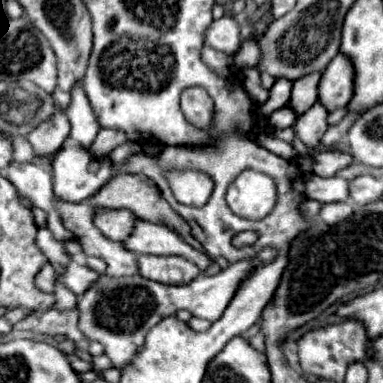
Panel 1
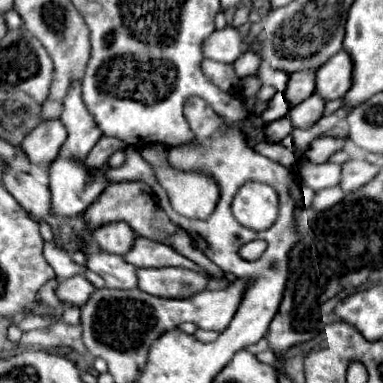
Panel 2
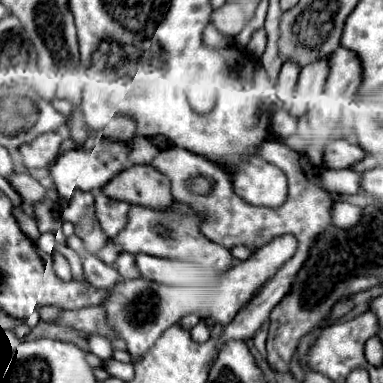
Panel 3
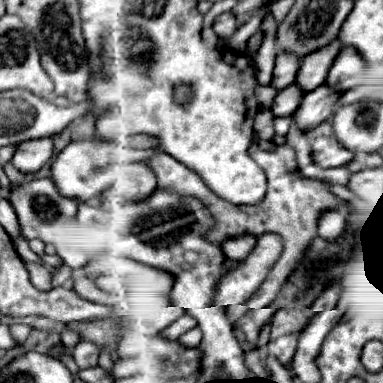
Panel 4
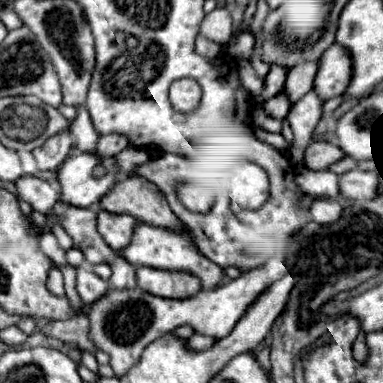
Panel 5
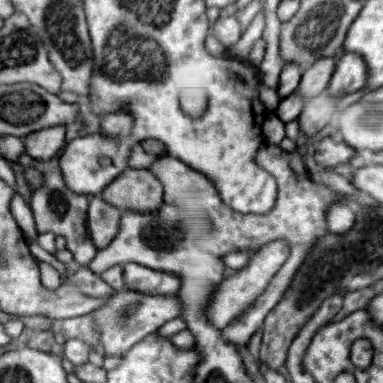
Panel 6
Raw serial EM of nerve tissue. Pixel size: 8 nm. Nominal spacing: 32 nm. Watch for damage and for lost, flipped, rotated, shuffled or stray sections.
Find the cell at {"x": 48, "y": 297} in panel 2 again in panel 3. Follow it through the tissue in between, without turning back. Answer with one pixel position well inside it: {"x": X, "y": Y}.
{"x": 61, "y": 264}

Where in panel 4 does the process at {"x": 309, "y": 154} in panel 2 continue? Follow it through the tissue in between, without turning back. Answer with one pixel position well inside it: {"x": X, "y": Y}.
{"x": 326, "y": 151}

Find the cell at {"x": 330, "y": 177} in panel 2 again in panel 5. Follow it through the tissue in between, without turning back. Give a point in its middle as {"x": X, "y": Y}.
{"x": 320, "y": 185}

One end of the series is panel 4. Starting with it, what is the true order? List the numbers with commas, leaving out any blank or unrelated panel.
4, 6, 3, 5, 1, 2

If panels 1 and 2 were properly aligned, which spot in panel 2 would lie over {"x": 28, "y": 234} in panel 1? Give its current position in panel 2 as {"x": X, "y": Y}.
{"x": 34, "y": 245}

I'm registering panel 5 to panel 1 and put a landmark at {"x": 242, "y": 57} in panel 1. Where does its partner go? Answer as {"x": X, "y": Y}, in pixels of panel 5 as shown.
{"x": 234, "y": 47}

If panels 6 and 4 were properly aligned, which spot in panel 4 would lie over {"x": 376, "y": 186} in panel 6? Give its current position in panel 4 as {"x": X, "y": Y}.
{"x": 368, "y": 189}

